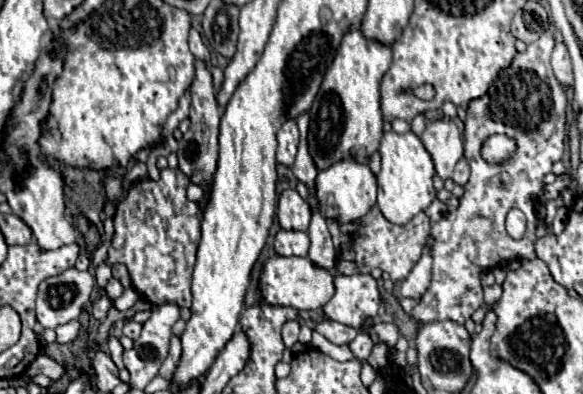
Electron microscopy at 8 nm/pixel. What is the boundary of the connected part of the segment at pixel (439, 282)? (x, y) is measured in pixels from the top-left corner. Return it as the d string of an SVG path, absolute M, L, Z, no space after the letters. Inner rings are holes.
M550 31L526 47L524 53L516 53L512 63L502 69L496 85L482 97L472 99L468 105L466 129L464 129L464 157L472 169L470 181L464 185L464 195L456 211L446 213L438 223L432 223L432 281L428 291L418 299L412 309L416 323L432 321L456 321L464 325L470 315L482 307L482 273L494 267L506 267L514 259L536 259L536 205L544 189L544 175L552 171L552 163L562 159L566 139L566 91L552 73L550 55L554 51L554 37ZM490 135L508 135L516 141L516 151L502 163L488 163L482 159L482 143ZM510 209L520 209L528 219L528 229L522 239L512 239L504 229L504 219ZM482 219L494 229L490 239L482 239Z

